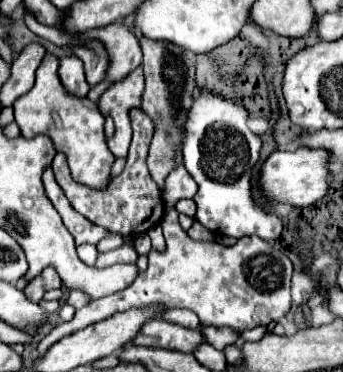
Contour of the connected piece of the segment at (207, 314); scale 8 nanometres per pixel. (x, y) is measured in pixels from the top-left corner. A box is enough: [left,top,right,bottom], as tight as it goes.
[37,210,293,355]

